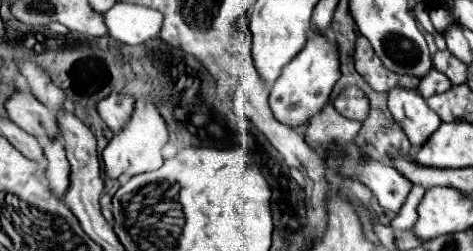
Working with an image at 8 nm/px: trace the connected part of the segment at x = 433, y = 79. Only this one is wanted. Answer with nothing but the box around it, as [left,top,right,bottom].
[416,69,450,99]

